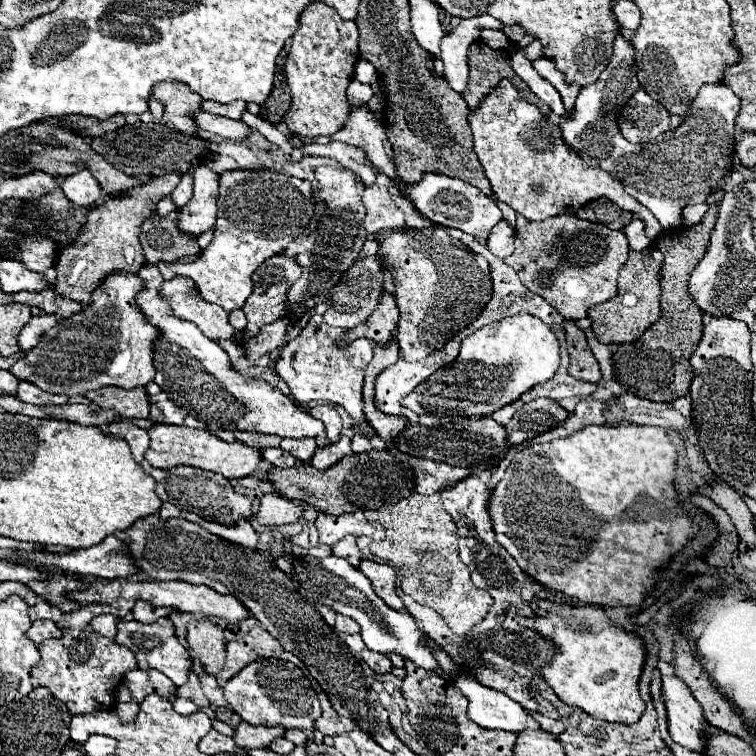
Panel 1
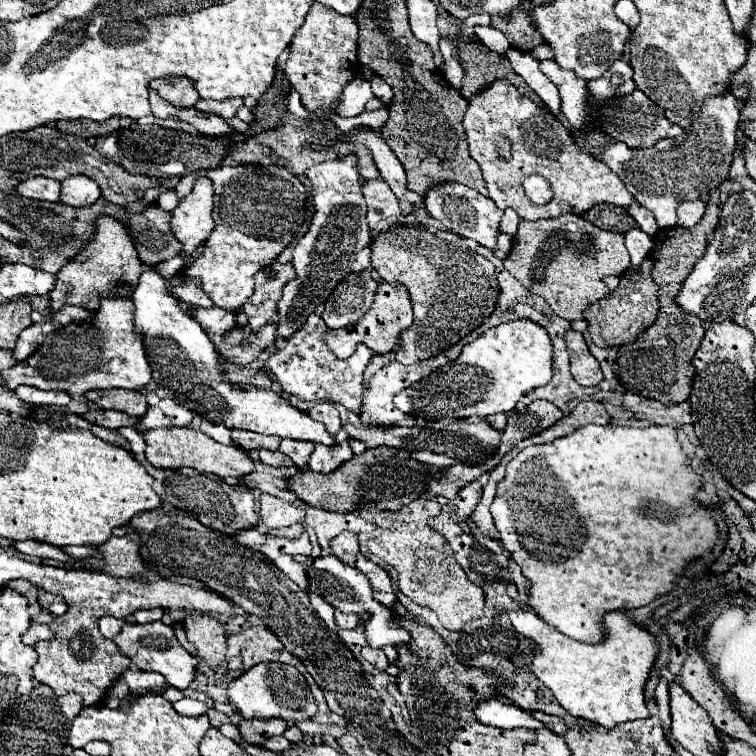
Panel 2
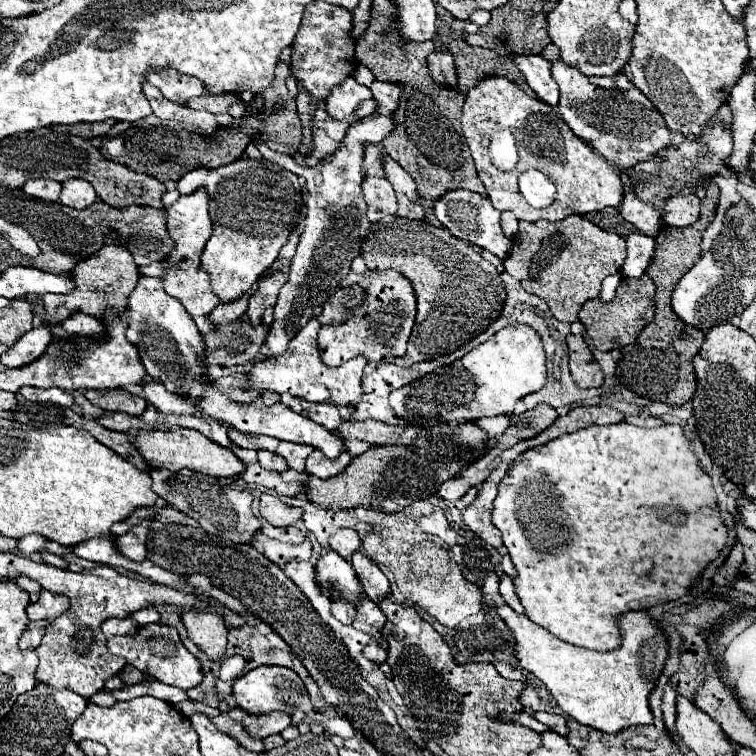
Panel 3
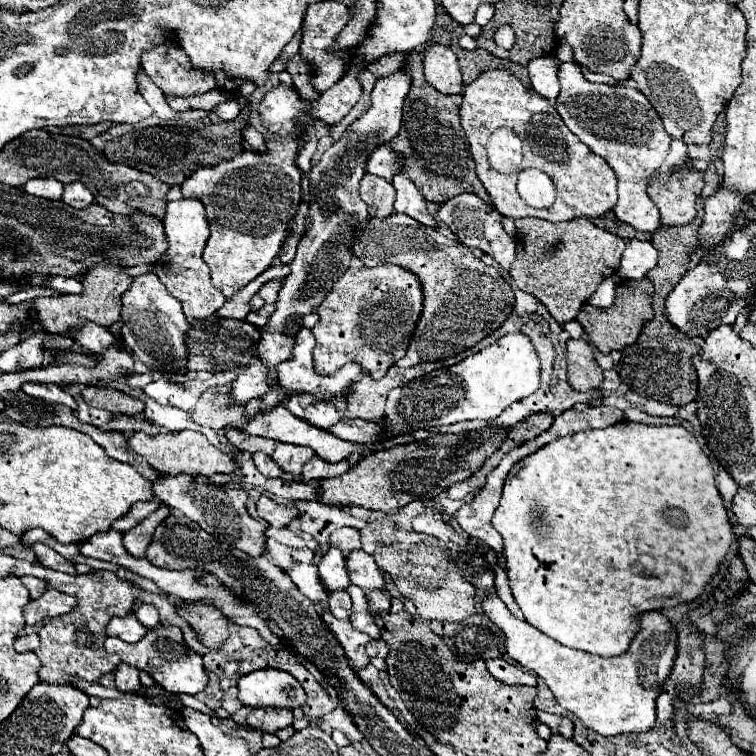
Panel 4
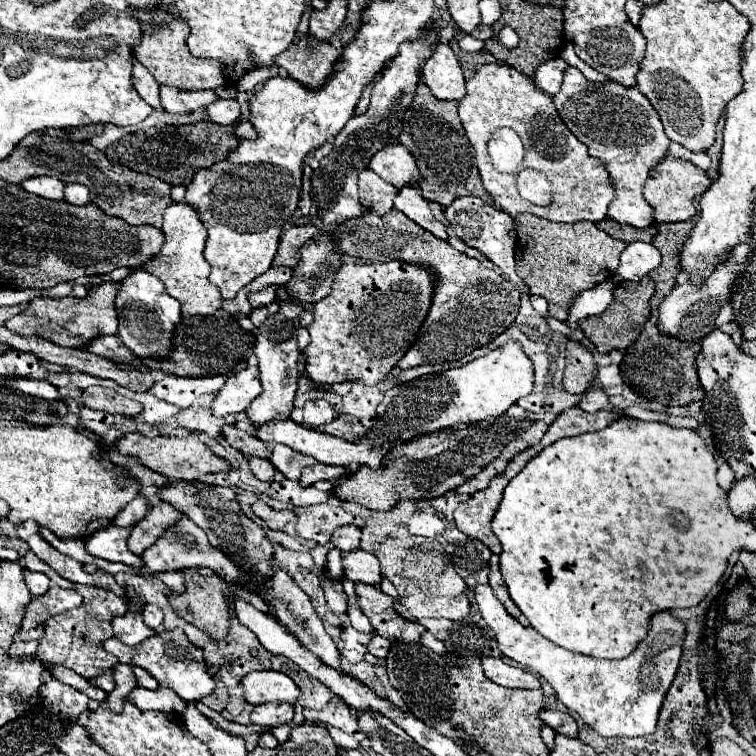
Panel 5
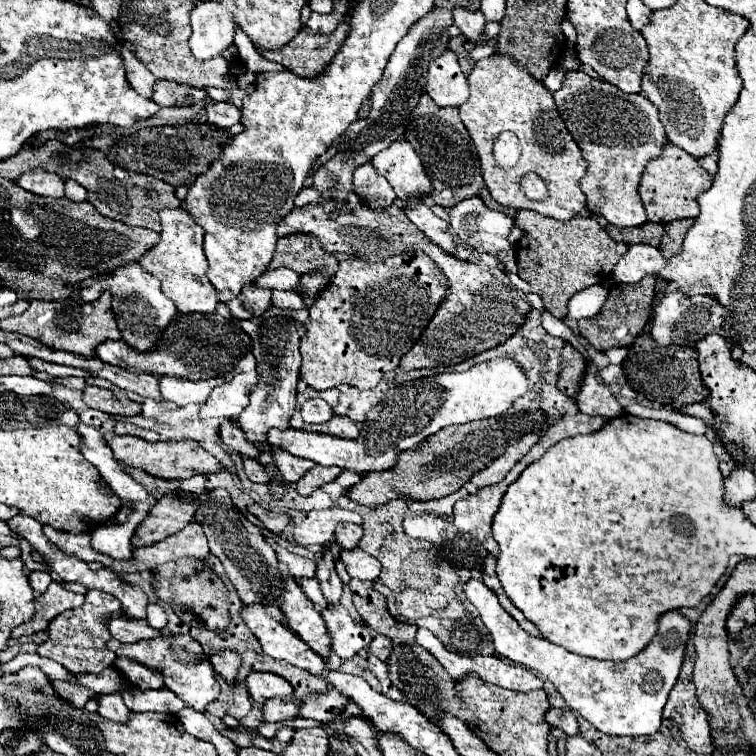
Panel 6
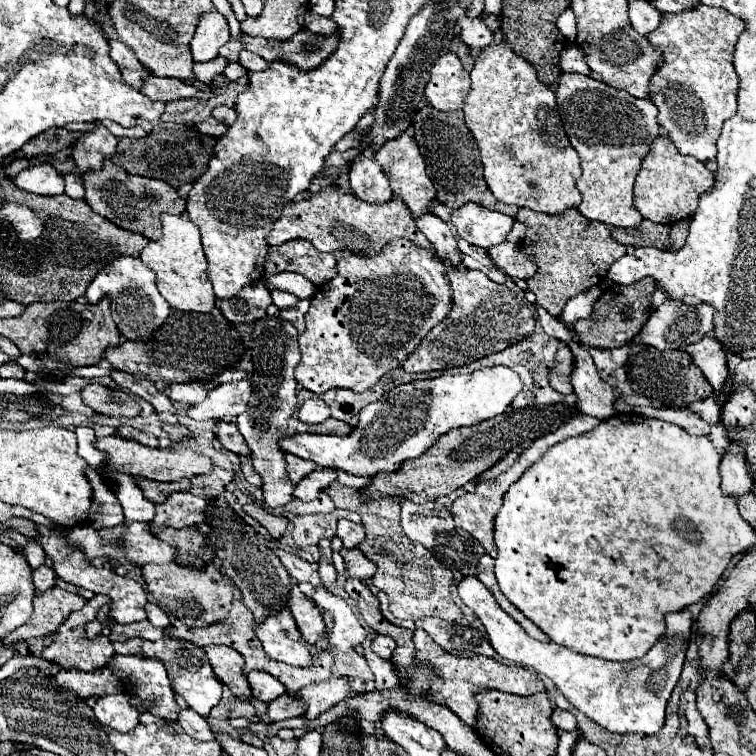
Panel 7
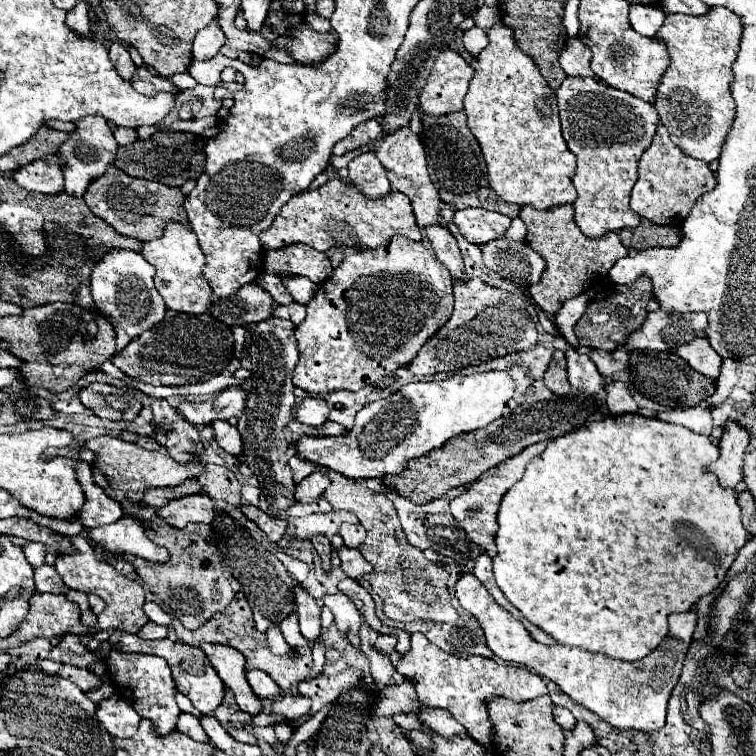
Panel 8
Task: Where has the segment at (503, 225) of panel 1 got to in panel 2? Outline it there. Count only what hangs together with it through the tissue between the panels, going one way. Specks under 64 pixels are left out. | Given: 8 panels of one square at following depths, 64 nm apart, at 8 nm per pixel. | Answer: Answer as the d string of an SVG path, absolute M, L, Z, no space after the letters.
M498 232L494 254L496 254L498 258L504 258L504 256L508 256L510 250L512 250L512 236L506 234L506 232Z

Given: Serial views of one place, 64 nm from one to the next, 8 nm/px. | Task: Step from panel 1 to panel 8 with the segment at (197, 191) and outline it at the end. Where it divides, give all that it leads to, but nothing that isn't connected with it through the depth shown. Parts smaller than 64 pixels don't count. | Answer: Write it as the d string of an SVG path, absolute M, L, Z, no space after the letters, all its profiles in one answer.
M180 222L166 224L164 234L154 242L146 242L142 246L140 254L144 256L144 260L148 264L152 264L156 268L154 284L170 310L186 312L186 314L208 312L208 308L212 304L212 300L210 300L212 288L208 286L208 280L204 278L202 268L204 268L206 260L204 260L204 254L200 250L198 238L190 226L184 226Z

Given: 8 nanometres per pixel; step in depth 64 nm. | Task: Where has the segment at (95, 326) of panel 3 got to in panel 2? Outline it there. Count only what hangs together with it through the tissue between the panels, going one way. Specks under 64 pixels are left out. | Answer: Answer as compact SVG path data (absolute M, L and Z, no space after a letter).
M64 306L58 312L52 312L52 318L58 320L58 324L70 324L72 320L88 320L88 310L78 306Z

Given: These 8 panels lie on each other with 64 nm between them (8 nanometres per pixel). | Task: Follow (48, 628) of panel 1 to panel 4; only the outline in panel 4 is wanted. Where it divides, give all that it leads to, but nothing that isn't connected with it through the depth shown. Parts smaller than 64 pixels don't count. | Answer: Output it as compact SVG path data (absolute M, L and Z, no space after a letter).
M24 634L14 642L16 652L34 652L34 650L38 650L38 646L40 646L38 634Z

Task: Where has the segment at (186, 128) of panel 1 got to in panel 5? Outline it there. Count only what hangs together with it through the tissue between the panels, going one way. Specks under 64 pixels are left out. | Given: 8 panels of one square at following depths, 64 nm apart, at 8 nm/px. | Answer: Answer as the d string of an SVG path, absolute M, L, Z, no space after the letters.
M164 10L140 12L142 22L142 42L134 48L136 60L146 66L146 70L156 78L160 86L170 86L176 90L216 90L226 84L220 70L222 64L216 60L196 60L186 48L188 26L184 20L168 16Z

